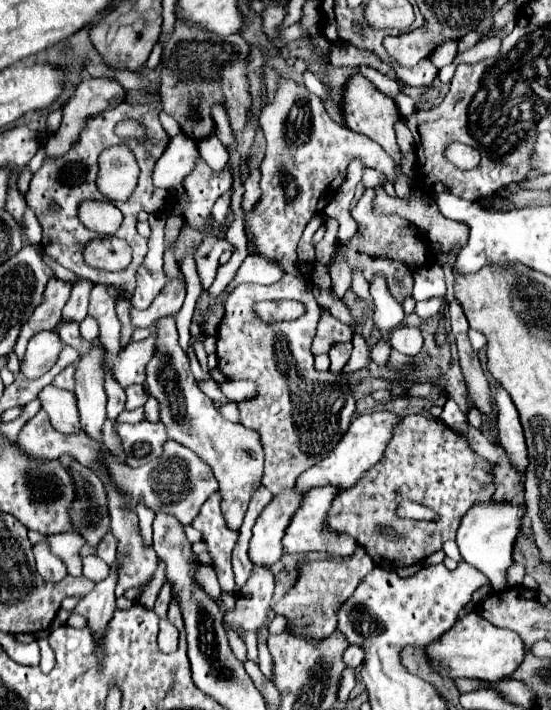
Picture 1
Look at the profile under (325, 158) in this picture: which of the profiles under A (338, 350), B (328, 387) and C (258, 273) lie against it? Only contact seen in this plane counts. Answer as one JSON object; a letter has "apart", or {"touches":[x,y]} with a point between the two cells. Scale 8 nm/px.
{"A":"apart","B":{"touches":[301,276]},"C":{"touches":[273,261]}}

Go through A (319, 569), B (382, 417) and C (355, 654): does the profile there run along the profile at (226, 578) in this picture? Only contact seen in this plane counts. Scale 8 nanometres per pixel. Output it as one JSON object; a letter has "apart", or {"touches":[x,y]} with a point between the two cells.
{"A":"apart","B":"apart","C":"apart"}

